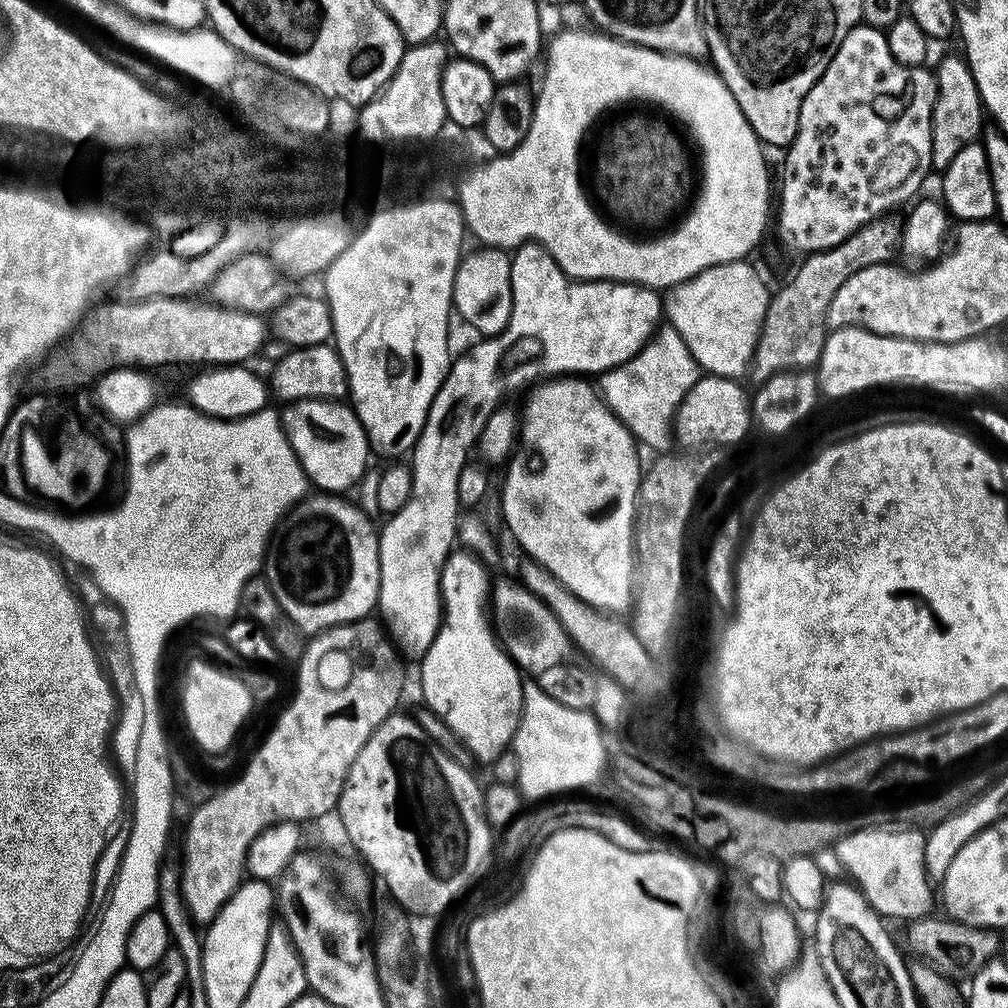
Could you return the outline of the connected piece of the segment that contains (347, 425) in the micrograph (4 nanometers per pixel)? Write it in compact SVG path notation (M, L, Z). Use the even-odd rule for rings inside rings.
M293 400L282 412L284 432L288 436L290 446L302 466L305 477L317 484L319 491L324 494L344 494L347 488L352 488L364 476L368 468L370 445L368 435L355 411L347 403L338 400Z

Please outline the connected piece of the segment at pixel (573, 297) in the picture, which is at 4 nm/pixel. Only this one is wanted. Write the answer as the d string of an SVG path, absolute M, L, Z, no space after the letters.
M529 242L520 245L511 253L512 265L510 266L510 284L512 286L513 306L510 310L509 324L505 326L497 336L489 336L487 338L477 339L478 342L469 350L465 356L460 356L451 361L448 369L448 375L444 377L442 386L438 390L438 394L434 394L434 402L430 406L430 410L426 414L426 422L420 431L420 437L416 440L416 445L413 446L410 453L410 467L412 469L412 489L410 490L410 498L406 502L406 506L402 506L402 510L398 510L392 516L387 517L385 528L379 529L380 537L380 599L378 601L378 612L384 615L382 619L383 627L386 629L391 641L396 645L397 652L405 661L419 662L423 660L424 655L430 650L430 646L434 642L434 638L440 632L442 623L442 597L440 595L440 572L444 569L444 562L448 559L453 551L454 545L458 540L458 519L456 515L462 512L462 505L458 498L458 474L464 468L465 464L469 463L470 457L473 455L476 447L476 440L482 434L482 426L486 426L486 418L490 418L490 414L496 408L501 407L505 403L504 396L508 396L511 392L520 392L527 384L529 386L539 385L545 380L567 376L569 374L588 374L584 372L594 372L594 374L605 373L608 369L617 368L620 364L626 363L630 359L634 359L639 354L640 350L653 337L658 325L662 320L662 300L653 289L646 288L638 284L622 284L610 280L573 280L558 266L558 262L554 262L554 258L540 244Z

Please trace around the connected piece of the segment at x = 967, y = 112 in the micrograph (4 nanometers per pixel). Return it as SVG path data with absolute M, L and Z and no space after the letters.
M963 55L946 57L940 65L935 65L934 71L938 98L934 102L932 115L932 166L933 169L943 170L950 166L950 162L954 162L958 150L973 143L981 135L986 124L986 113L980 102L978 86Z

